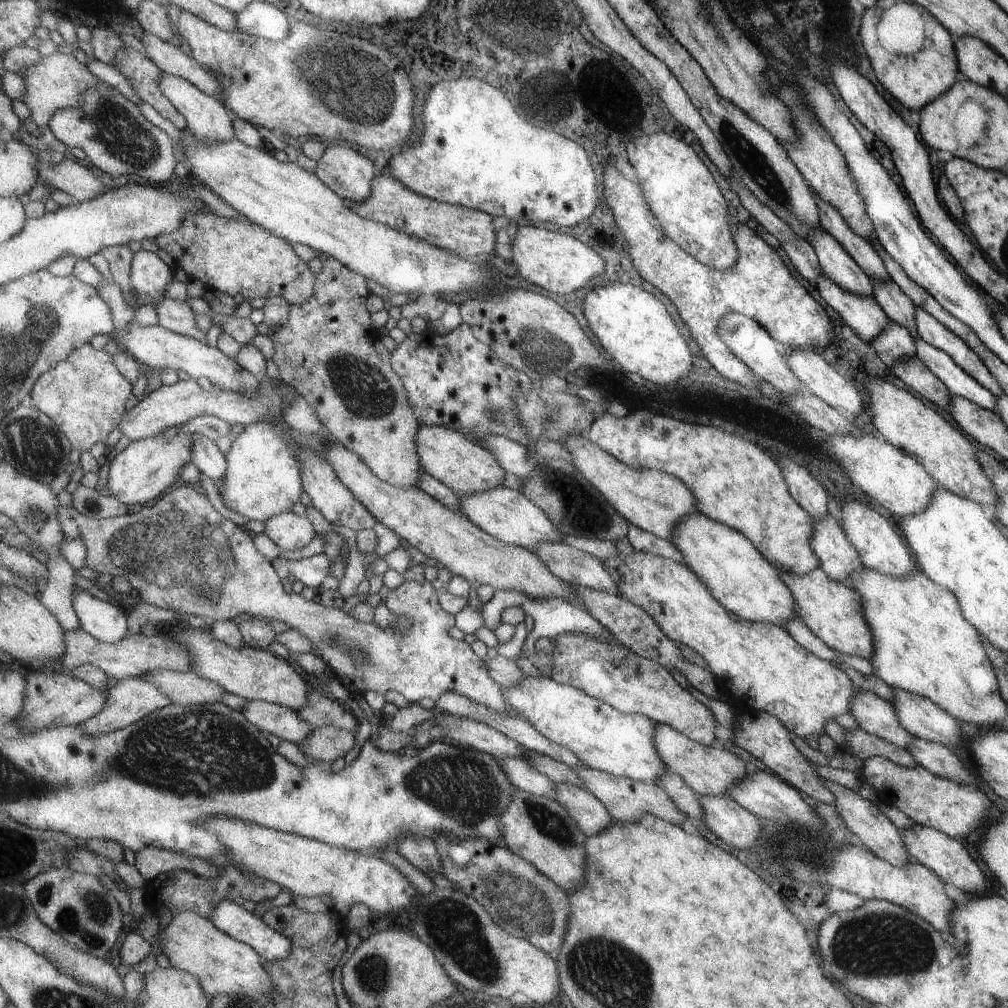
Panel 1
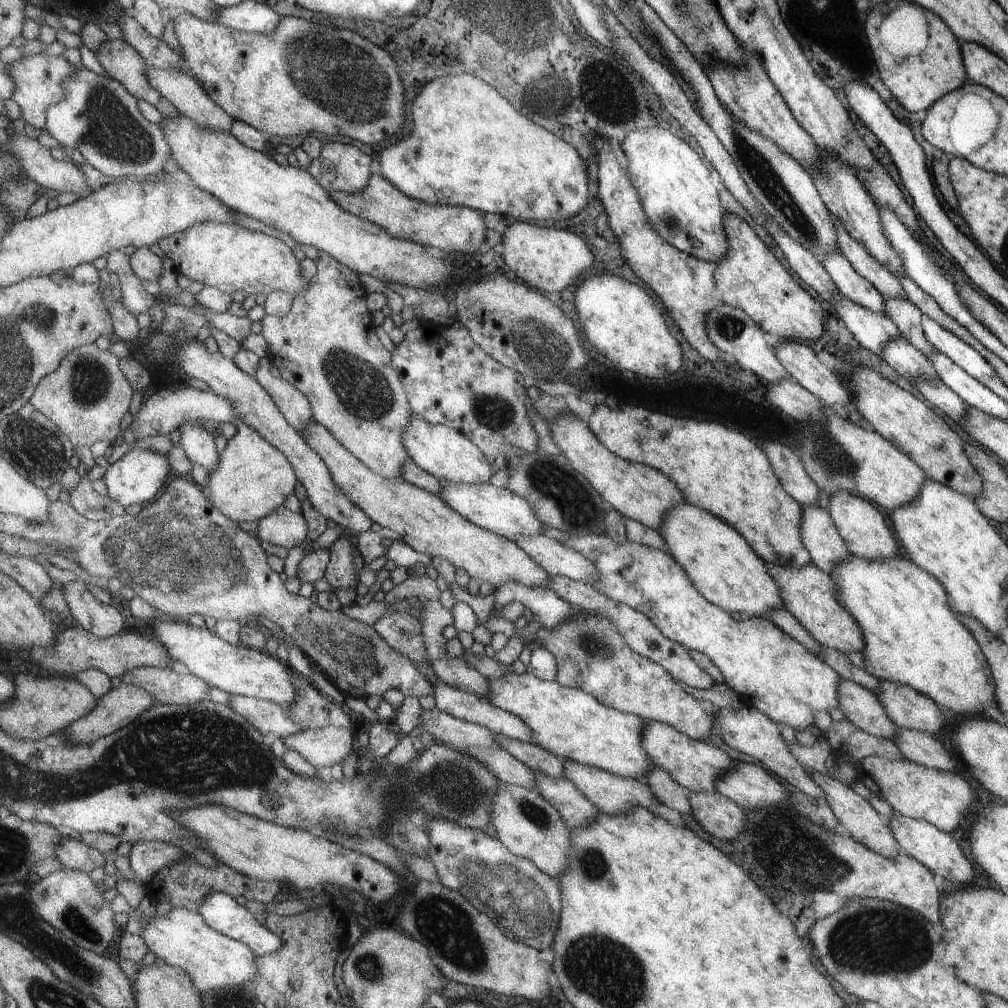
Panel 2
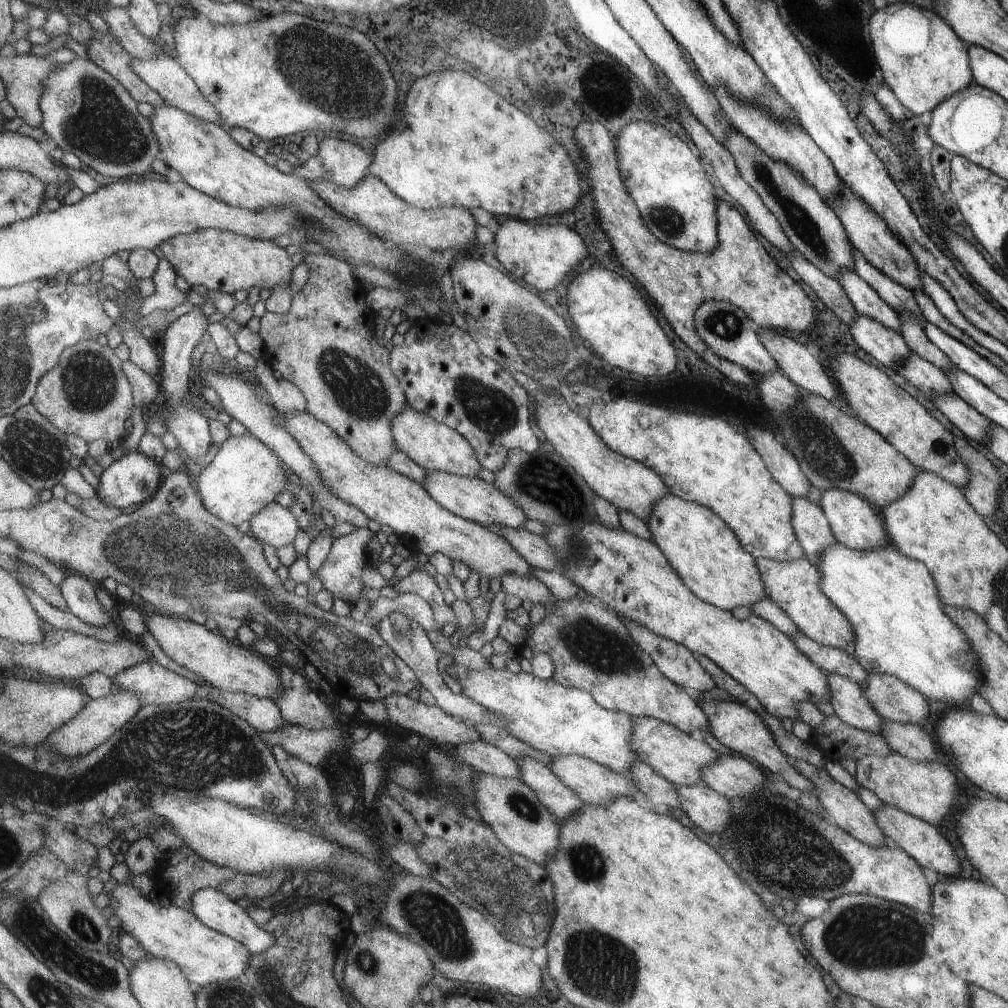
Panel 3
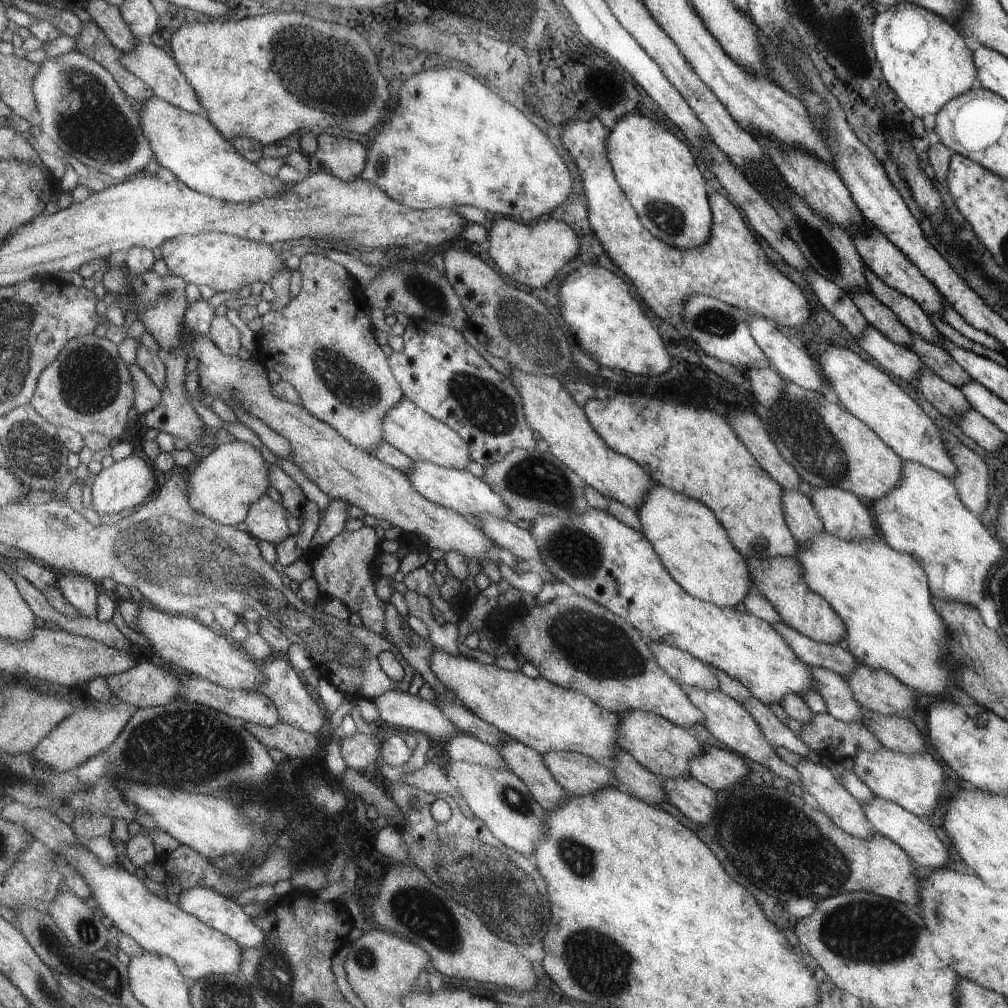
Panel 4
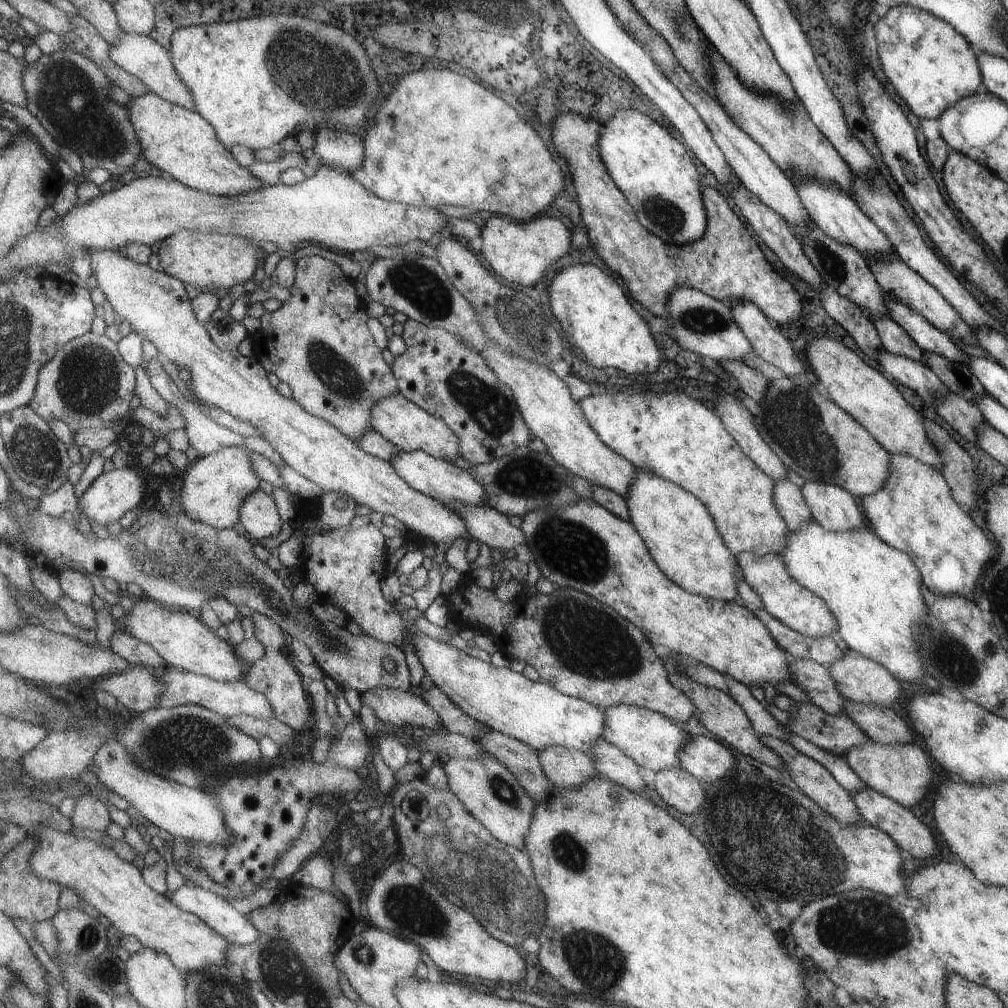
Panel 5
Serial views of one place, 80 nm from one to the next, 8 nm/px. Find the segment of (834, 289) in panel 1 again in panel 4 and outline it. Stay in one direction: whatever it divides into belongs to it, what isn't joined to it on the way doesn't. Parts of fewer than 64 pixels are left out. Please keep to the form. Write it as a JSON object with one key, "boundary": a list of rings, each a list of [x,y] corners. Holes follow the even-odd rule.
{"boundary":[[[868,324],[859,339],[861,347],[885,372],[913,384],[924,367],[922,362],[911,352],[911,349],[894,345],[884,335]]]}

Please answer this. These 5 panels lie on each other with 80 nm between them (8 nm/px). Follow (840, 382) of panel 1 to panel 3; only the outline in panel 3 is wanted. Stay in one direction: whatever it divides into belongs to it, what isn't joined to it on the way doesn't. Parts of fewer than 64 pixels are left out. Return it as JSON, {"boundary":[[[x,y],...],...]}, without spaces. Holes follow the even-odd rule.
{"boundary":[[[774,330],[771,337],[758,334],[783,376],[808,393],[823,396],[827,400],[835,399],[831,378],[805,346]]]}

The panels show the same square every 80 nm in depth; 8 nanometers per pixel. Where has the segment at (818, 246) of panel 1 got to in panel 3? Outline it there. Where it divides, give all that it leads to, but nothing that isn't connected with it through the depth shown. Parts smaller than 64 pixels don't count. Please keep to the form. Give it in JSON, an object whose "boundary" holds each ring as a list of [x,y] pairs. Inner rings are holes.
{"boundary":[[[842,269],[837,282],[848,294],[857,314],[875,319],[881,326],[900,334],[898,314],[854,270]]]}

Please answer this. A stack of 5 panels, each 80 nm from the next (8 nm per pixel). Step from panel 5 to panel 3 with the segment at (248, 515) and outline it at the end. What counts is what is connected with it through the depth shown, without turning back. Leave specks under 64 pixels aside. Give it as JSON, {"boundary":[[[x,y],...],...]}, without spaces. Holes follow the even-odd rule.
{"boundary":[[[277,502],[269,503],[267,507],[263,507],[257,515],[252,516],[251,533],[257,537],[264,544],[269,543],[275,548],[291,544],[295,538],[297,538],[297,532],[299,532],[300,524],[298,518],[294,515],[294,512],[285,506]]]}

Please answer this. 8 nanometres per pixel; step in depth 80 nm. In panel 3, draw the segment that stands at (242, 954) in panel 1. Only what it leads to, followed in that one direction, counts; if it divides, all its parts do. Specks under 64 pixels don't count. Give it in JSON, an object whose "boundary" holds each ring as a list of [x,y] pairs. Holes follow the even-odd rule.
{"boundary":[[[106,874],[100,877],[105,882],[104,893],[110,899],[109,913],[120,919],[120,929],[137,937],[153,958],[175,961],[197,988],[237,977],[245,978],[244,972],[252,955],[247,945],[208,927],[191,910],[173,904],[161,906],[152,901],[149,895],[143,895],[137,886],[133,886],[129,879],[117,883],[108,880]]]}

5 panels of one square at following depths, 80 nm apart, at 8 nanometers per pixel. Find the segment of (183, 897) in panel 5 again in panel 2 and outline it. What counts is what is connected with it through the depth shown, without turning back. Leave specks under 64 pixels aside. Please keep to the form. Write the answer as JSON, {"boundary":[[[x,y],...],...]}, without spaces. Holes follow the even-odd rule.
{"boundary":[[[226,892],[207,895],[198,912],[211,928],[250,946],[257,957],[274,953],[282,945],[277,933],[261,926],[244,905],[235,902],[235,897]]]}

